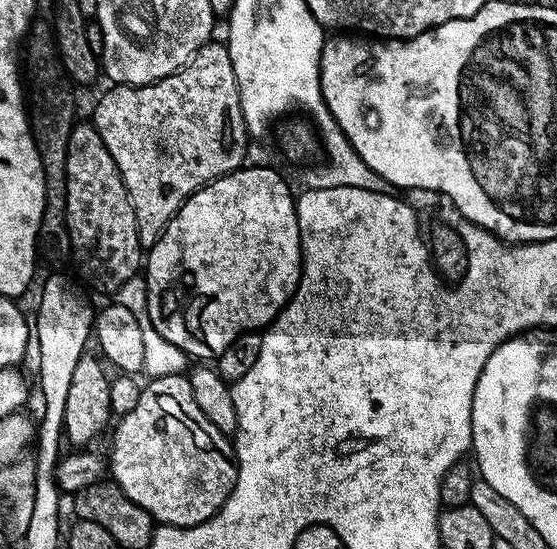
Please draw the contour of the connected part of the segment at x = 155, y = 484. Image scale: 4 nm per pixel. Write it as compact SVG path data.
M183 373L151 379L143 387L138 404L122 415L115 426L111 431L111 481L120 486L122 492L126 492L126 496L130 496L134 504L138 504L138 508L146 508L153 523L165 526L197 526L216 515L224 501L232 495L236 486L233 443L229 435L218 432L218 428L214 428L214 424L210 424L210 420L202 416L202 408L198 408L194 392Z

